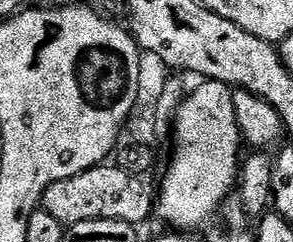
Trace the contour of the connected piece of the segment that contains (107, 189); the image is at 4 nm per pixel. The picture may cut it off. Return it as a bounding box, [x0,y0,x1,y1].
[42,165,153,225]

